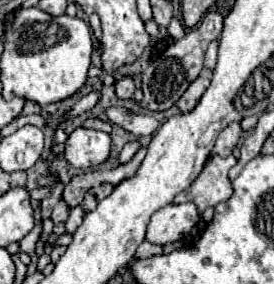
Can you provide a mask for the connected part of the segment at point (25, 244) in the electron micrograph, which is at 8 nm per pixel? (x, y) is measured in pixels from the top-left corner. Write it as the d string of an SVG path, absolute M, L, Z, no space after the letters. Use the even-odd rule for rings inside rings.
M35 209L35 217L37 217L37 225L33 227L33 231L29 235L25 235L21 239L21 251L27 253L29 257L37 257L35 255L35 243L39 241L39 235L41 235L41 211Z

